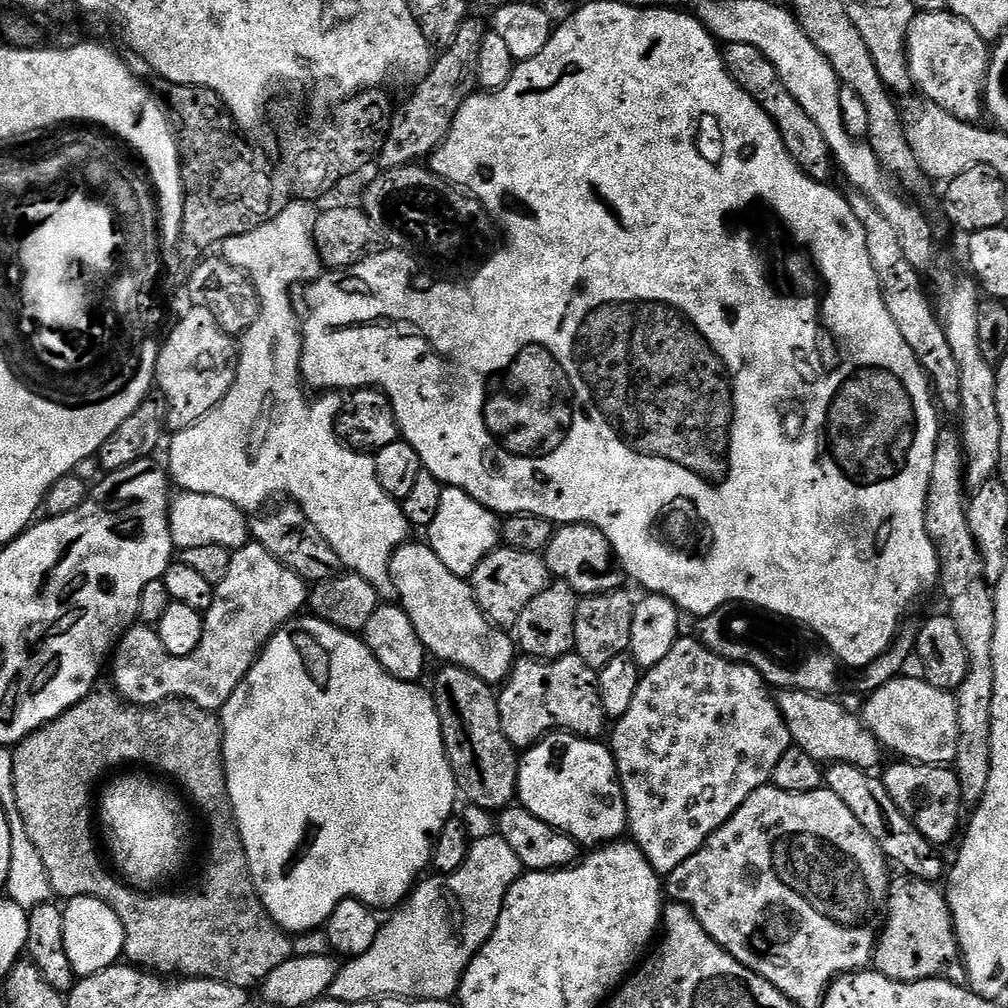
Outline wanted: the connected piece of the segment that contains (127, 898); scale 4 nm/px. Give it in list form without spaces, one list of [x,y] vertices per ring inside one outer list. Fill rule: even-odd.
[[[97,687],[89,696],[82,698],[82,702],[70,706],[70,710],[15,745],[12,752],[14,774],[10,778],[10,786],[16,795],[18,814],[22,814],[22,822],[26,822],[26,834],[30,834],[34,850],[42,854],[53,893],[57,897],[64,896],[65,901],[89,896],[109,904],[124,927],[124,956],[141,969],[156,974],[180,972],[176,974],[184,978],[230,980],[234,986],[249,990],[255,989],[255,984],[256,987],[263,985],[267,976],[274,974],[282,962],[294,955],[293,937],[274,922],[256,892],[256,883],[252,880],[246,858],[246,846],[236,825],[228,793],[224,769],[224,728],[219,715],[189,700],[166,700],[151,706],[130,704],[115,687],[107,687]],[[123,764],[145,764],[148,768],[165,772],[169,781],[177,780],[184,787],[183,795],[189,801],[192,799],[208,819],[209,864],[204,868],[204,885],[200,892],[164,892],[161,896],[151,896],[148,893],[151,891],[137,890],[125,883],[115,871],[110,870],[106,860],[104,865],[96,849],[98,832],[92,829],[94,793],[101,781],[120,770],[115,768]]]

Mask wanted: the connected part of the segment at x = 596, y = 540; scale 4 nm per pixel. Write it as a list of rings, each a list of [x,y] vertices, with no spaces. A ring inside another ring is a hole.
[[[565,524],[557,527],[542,555],[549,573],[556,580],[570,585],[580,598],[615,592],[623,585],[620,583],[626,580],[606,534],[602,534],[602,530],[592,524]]]

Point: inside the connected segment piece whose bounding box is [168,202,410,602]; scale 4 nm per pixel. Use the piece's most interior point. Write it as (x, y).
(265, 419)

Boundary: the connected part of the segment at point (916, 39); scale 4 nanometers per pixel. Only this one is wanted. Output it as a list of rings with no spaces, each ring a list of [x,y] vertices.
[[[917,12],[908,31],[908,65],[915,91],[954,118],[975,121],[982,81],[988,74],[990,44],[953,12]]]

